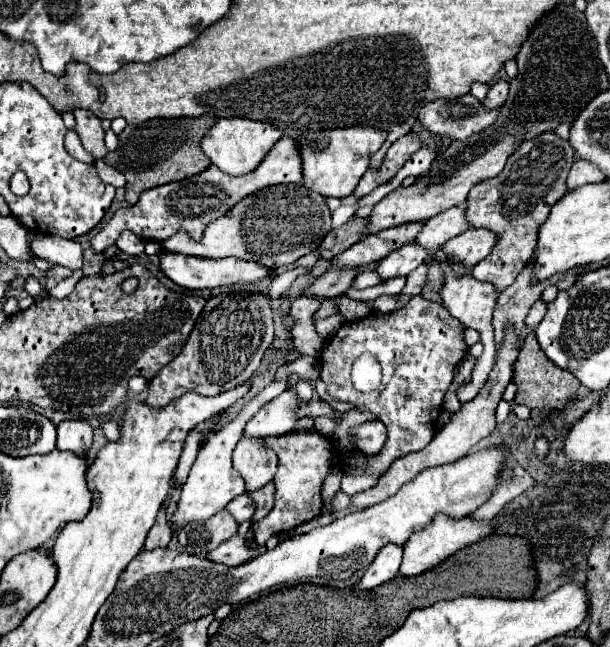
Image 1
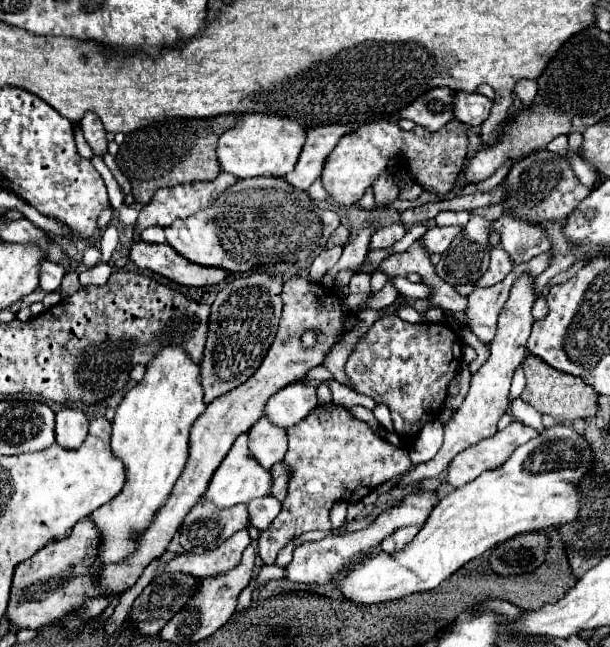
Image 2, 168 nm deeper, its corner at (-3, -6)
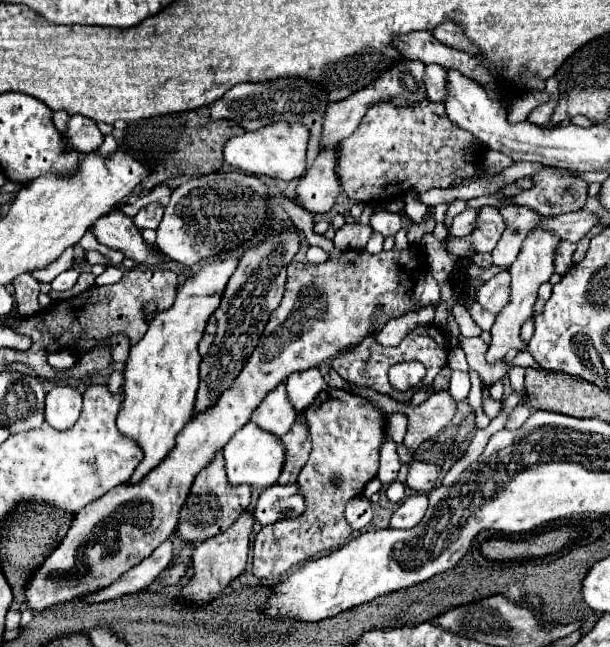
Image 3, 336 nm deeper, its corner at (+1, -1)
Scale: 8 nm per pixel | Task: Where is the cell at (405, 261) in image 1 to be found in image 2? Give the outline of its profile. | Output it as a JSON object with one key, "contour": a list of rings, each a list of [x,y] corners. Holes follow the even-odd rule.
{"contour":[[[433,226],[427,230],[427,234],[419,242],[425,244],[427,254],[443,254],[449,248],[451,240],[459,234],[459,230],[461,228],[457,228],[457,226],[449,226],[449,228]]]}

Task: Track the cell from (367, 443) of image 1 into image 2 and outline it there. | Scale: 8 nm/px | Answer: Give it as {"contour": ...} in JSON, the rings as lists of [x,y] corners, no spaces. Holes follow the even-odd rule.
{"contour":[[[327,404],[317,406],[301,424],[287,430],[289,450],[283,464],[289,470],[289,488],[279,516],[257,538],[259,556],[273,564],[277,552],[293,538],[309,530],[329,532],[329,510],[337,500],[355,502],[373,492],[379,484],[405,474],[411,466],[407,450],[379,438],[375,430],[353,418],[345,408]]]}

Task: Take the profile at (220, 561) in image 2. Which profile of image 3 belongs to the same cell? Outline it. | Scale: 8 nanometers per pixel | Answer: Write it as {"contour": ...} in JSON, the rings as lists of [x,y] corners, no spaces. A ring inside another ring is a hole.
{"contour":[[[167,539],[149,557],[145,557],[141,565],[135,565],[135,569],[129,569],[129,573],[125,573],[125,577],[119,577],[113,585],[109,585],[109,589],[101,589],[101,593],[93,593],[93,597],[81,597],[81,601],[91,605],[97,601],[109,601],[121,595],[137,593],[139,589],[149,587],[151,581],[155,581],[155,577],[171,563],[171,559],[171,541]]]}

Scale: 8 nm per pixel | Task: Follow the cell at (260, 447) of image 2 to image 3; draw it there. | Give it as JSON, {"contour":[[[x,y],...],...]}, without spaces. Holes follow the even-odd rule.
{"contour":[[[285,383],[279,385],[279,389],[273,389],[267,393],[267,397],[261,401],[261,405],[253,411],[251,421],[255,421],[261,429],[283,437],[291,425],[295,423],[297,411],[293,405],[289,405],[289,397],[285,393]]]}

